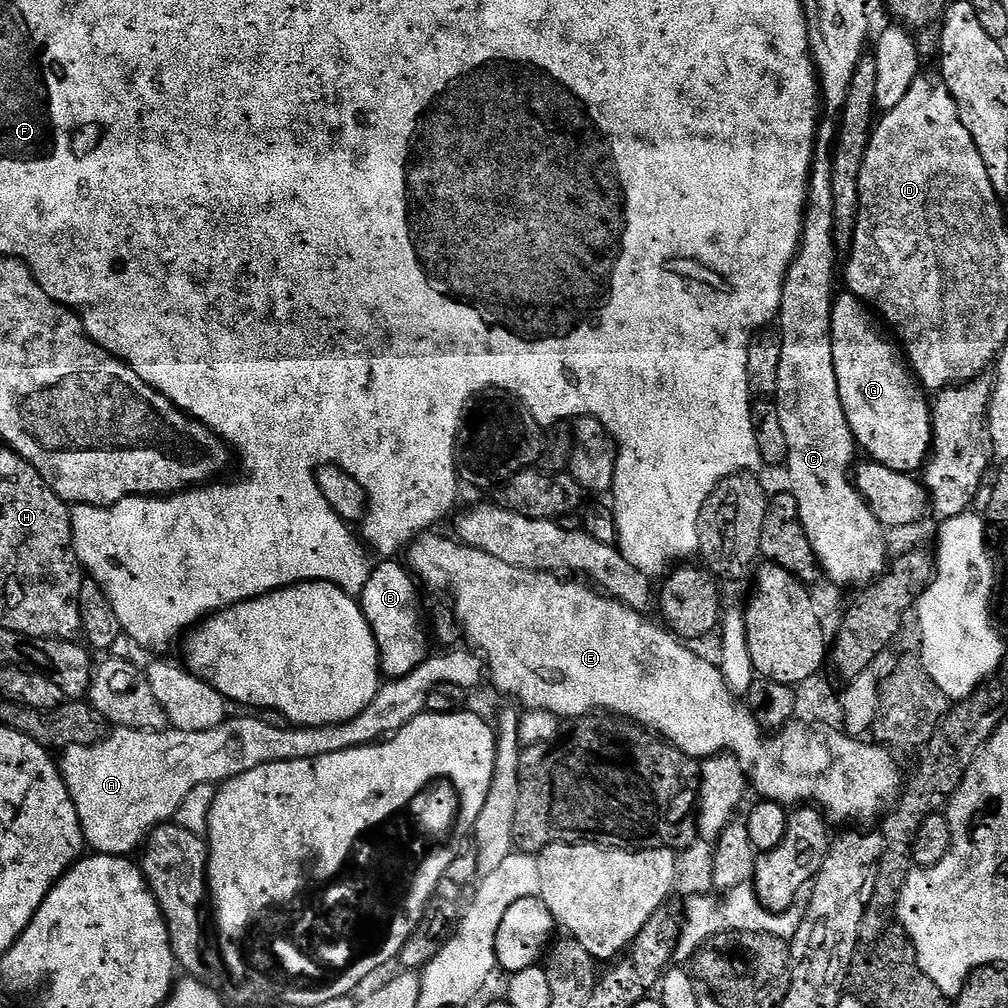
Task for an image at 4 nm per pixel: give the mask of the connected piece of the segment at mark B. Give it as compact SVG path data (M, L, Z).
M392 560L385 564L377 563L366 582L364 592L358 598L380 651L380 671L388 678L410 674L410 670L414 670L430 655L428 636L420 621L420 600L416 597L418 584L413 573L403 563L400 564Z

